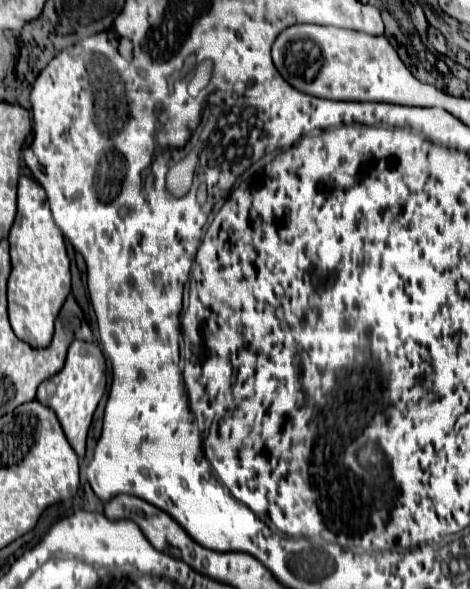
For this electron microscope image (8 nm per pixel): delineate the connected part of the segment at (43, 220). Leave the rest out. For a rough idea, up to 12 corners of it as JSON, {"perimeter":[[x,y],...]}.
{"perimeter":[[22,175],[10,229],[8,317],[46,347],[70,293],[48,197]]}

